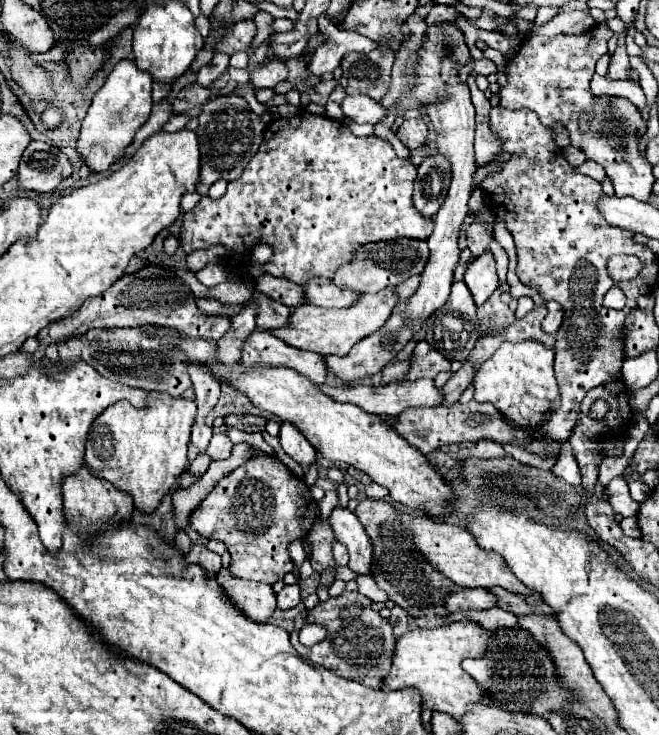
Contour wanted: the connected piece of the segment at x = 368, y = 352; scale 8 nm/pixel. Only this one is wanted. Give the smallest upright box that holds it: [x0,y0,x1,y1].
[324,275,421,383]

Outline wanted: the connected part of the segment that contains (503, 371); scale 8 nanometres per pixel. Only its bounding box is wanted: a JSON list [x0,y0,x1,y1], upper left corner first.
[474,341,560,427]

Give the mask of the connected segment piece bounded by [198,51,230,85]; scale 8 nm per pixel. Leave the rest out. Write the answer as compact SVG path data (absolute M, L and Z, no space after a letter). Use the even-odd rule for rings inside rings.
M216 51L214 57L212 57L212 61L198 71L200 85L210 85L212 81L216 81L228 69L228 61L230 61L230 55Z

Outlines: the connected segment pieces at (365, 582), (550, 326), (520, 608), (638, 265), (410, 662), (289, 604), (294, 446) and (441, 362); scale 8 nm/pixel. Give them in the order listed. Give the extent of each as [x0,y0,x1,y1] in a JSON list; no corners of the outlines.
[[356,575,388,601],[542,301,564,333],[486,587,530,615],[607,255,642,283],[382,621,490,715],[276,585,300,609],[280,423,316,467],[408,341,450,381]]

